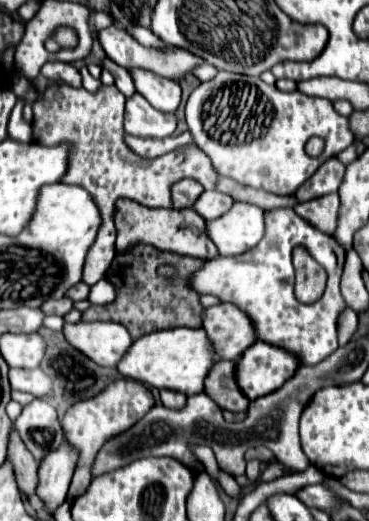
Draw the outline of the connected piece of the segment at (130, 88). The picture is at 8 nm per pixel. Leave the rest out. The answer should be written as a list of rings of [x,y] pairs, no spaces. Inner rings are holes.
[[[107,56],[103,58],[101,68],[105,68],[105,70],[113,72],[113,76],[115,76],[115,86],[117,86],[117,90],[119,90],[125,98],[129,98],[129,96],[133,96],[133,94],[135,94],[135,86],[133,86],[131,76],[129,76],[129,72],[127,72],[125,68],[121,68],[119,64],[111,62],[111,58],[107,58]]]

